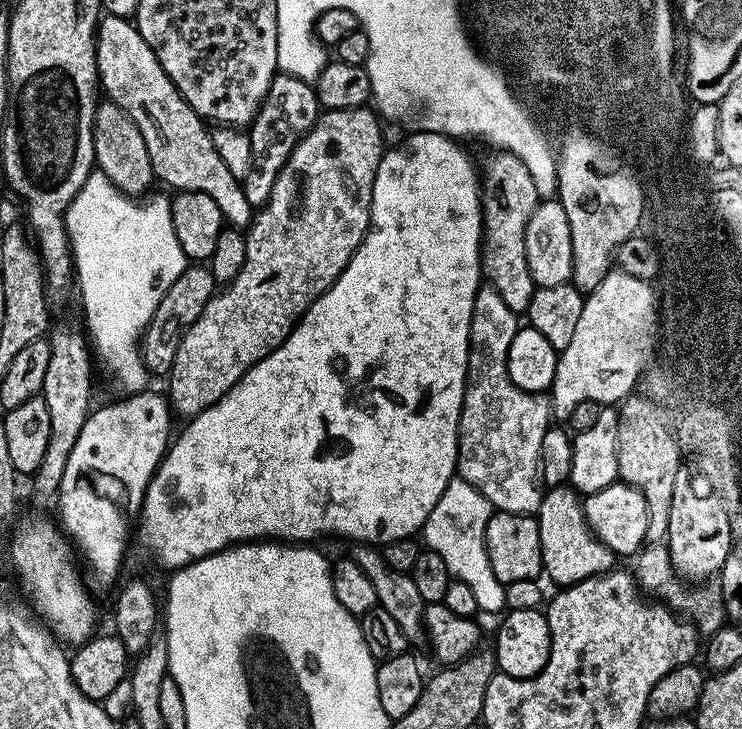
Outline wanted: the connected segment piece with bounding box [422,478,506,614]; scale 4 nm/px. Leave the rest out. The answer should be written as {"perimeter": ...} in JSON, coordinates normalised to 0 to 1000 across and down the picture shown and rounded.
{"perimeter":[[[612,656],[596,672],[596,683],[590,683],[590,694],[580,700],[569,726],[570,745],[581,756],[596,760],[596,771],[609,783],[613,794],[628,798],[633,811],[639,813],[639,822],[644,824],[647,840],[681,838],[679,826],[681,802],[666,793],[666,782],[660,782],[660,771],[655,760],[655,722],[658,712],[663,709],[664,695],[658,684],[648,678],[633,661]]]}

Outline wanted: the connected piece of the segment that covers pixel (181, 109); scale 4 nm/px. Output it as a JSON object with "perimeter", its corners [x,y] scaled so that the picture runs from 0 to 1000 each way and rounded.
{"perimeter":[[[136,21],[129,36],[129,102],[139,130],[181,162],[181,173],[186,173],[202,210],[206,243],[237,263],[283,266],[311,311],[333,314],[342,288],[332,277],[327,251],[305,233],[294,206],[288,206],[286,182],[276,166],[240,129],[224,96],[218,96],[218,85],[208,80],[208,69],[197,63],[197,52],[191,52],[177,26]]]}

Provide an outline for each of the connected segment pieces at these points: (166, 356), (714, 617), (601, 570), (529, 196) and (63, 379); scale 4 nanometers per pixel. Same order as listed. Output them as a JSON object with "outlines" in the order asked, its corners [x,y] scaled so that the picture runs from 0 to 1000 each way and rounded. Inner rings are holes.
{"outlines":[[[[270,359],[255,361],[253,366],[245,370],[245,376],[235,381],[235,387],[213,414],[213,425],[208,425],[189,464],[186,494],[190,501],[194,498],[195,512],[206,510],[216,519],[225,517],[226,509],[235,502],[235,486],[240,486],[240,469],[264,440],[267,431],[278,425],[278,414],[283,414],[283,409],[290,406],[292,399],[288,376]]],[[[873,743],[854,764],[854,789],[863,811],[880,824],[899,829],[907,840],[937,856],[938,866],[951,875],[978,855],[977,833],[973,831],[973,809],[965,798],[929,798],[918,791],[906,774],[900,748],[895,743]]],[[[740,668],[729,679],[721,711],[725,716],[725,738],[730,743],[730,785],[735,791],[739,789],[749,804],[778,801],[802,790],[811,790],[832,778],[830,759],[795,727],[787,709],[783,682],[770,668]]],[[[678,206],[664,210],[658,226],[650,230],[652,321],[647,332],[647,361],[656,388],[677,403],[677,414],[690,428],[706,431],[724,396],[720,381],[714,381],[714,365],[709,365],[709,310],[730,270],[720,255],[720,244],[714,244],[714,233],[693,211]]],[[[81,444],[69,451],[65,473],[67,475],[67,498],[62,506],[58,545],[63,560],[67,561],[67,606],[62,612],[62,624],[57,628],[57,639],[42,654],[43,680],[54,691],[65,691],[77,684],[84,650],[89,650],[89,632],[94,630],[94,617],[100,617],[100,606],[105,606],[105,595],[111,591],[111,579],[116,579],[119,567],[125,558],[124,550],[124,499],[127,488],[121,481],[120,465],[112,454],[96,450],[92,444]]]]}

